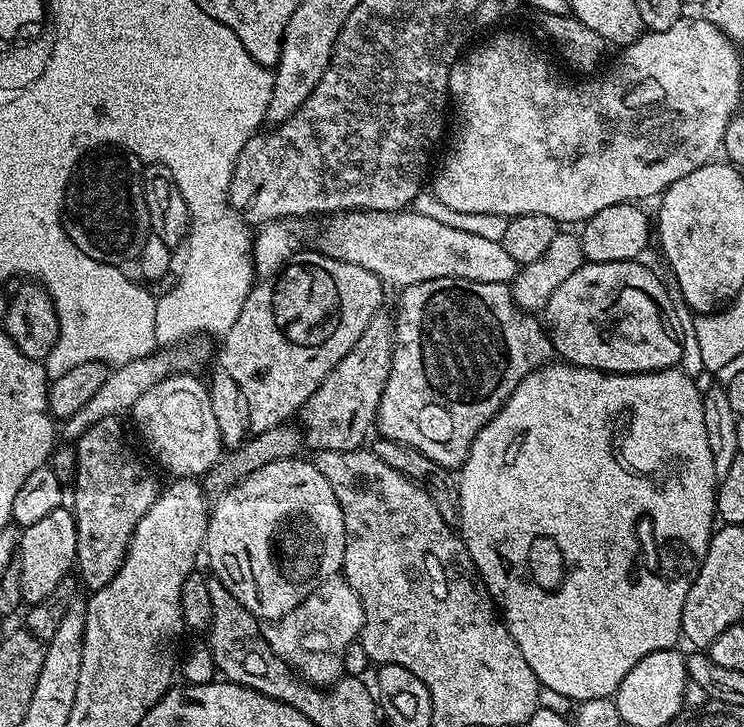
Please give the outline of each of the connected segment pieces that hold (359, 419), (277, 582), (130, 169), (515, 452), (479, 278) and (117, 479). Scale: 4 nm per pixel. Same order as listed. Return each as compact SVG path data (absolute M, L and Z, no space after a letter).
M387 310L376 312L374 318L370 318L370 326L366 326L366 330L362 330L362 338L358 338L354 350L350 350L350 354L346 354L346 358L342 358L338 362L338 366L334 366L334 370L330 370L330 374L326 374L326 378L322 378L322 386L318 386L318 390L314 390L312 397L302 405L298 413L298 424L302 429L303 443L307 447L309 444L313 453L322 450L355 452L363 445L360 443L367 438L368 431L373 431L382 390L386 386L386 378L390 374L395 334L396 322L393 313L387 312Z
M304 459L279 460L262 466L262 470L254 470L254 474L250 474L232 487L229 492L219 497L211 505L208 513L208 529L204 535L202 552L205 557L208 555L208 564L212 567L211 575L219 578L222 586L226 586L226 590L230 590L230 594L234 594L234 598L238 598L238 602L242 602L242 606L246 606L246 610L250 610L250 614L254 614L257 621L260 622L277 620L290 614L290 610L294 610L294 606L301 604L323 580L337 575L344 567L346 526L342 518L342 510L338 506L338 498L334 498L334 490L330 490L330 482L326 482L326 478L322 478L322 470L318 470L311 459Z
M100 150L77 163L64 191L62 219L70 242L82 254L117 266L139 257L152 231L146 210L144 169L145 165L133 152L123 150Z
M549 362L518 382L514 394L510 394L498 414L482 426L478 438L474 438L470 446L466 462L458 470L458 535L467 546L470 558L476 561L476 571L491 593L492 603L508 625L510 638L518 642L518 650L522 650L538 682L547 691L549 688L571 702L612 696L626 674L644 656L652 650L675 649L676 640L681 639L682 605L686 603L686 594L690 594L692 581L698 576L700 562L706 558L710 546L714 524L708 520L717 519L718 481L702 418L702 388L696 384L697 381L679 367L663 368L657 372L599 372L593 368L577 368L567 362Z
M411 210L403 212L338 212L324 228L320 236L319 251L325 256L358 265L370 270L385 286L399 290L418 282L433 281L434 278L464 278L466 281L511 283L520 265L514 262L500 242L488 241L478 234L455 230L437 219L429 218Z
M120 416L96 420L74 441L76 489L73 492L71 489L70 507L78 530L75 571L80 572L79 583L83 587L85 584L89 593L102 590L102 586L118 574L128 553L130 538L138 522L142 522L142 514L154 506L162 487L161 481L156 481L155 474L124 441L124 428L120 422Z

